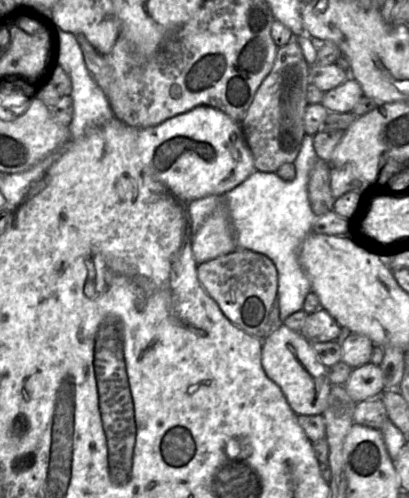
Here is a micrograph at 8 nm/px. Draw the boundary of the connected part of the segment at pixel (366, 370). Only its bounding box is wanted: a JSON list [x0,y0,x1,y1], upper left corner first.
[343,362,385,403]

